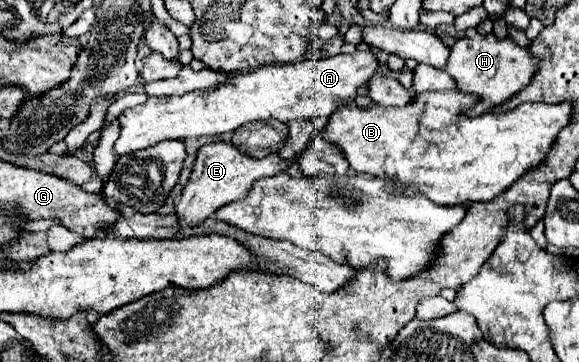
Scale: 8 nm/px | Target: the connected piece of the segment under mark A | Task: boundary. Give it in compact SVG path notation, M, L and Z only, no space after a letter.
M374 50L338 54L332 58L300 60L292 64L262 66L254 72L238 74L232 80L218 84L210 90L188 92L182 96L148 98L144 104L126 108L120 120L120 138L114 144L118 156L150 148L162 140L184 140L190 136L220 136L234 132L246 122L254 120L280 120L290 122L296 118L328 118L340 102L354 104L356 90L378 72L378 56Z

